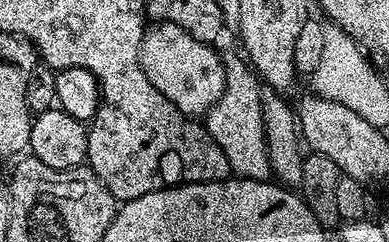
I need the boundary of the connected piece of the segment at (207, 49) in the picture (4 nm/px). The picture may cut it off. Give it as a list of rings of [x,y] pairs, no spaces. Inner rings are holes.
[[[157,22],[144,32],[140,46],[140,64],[154,89],[162,93],[182,114],[203,116],[219,99],[224,87],[221,52],[215,46],[198,41],[173,23]]]

